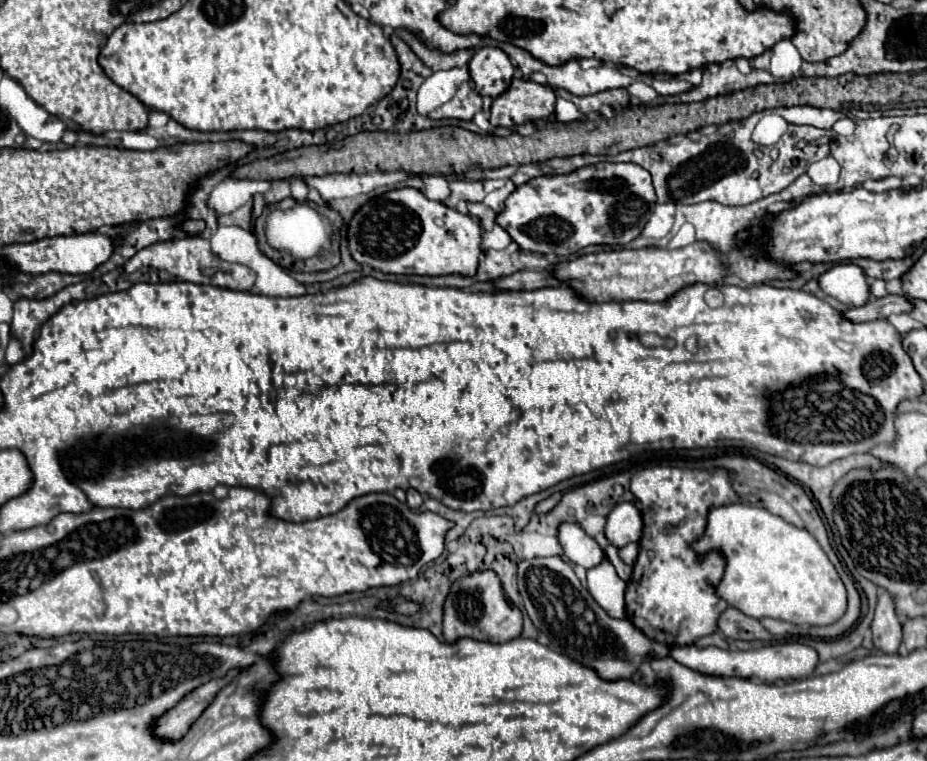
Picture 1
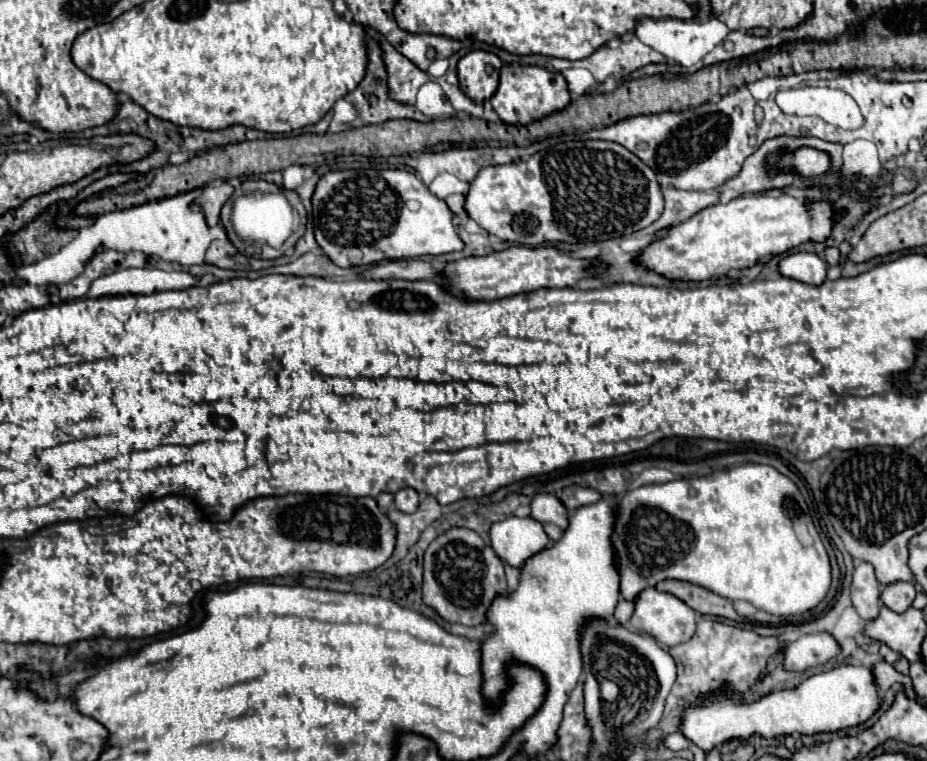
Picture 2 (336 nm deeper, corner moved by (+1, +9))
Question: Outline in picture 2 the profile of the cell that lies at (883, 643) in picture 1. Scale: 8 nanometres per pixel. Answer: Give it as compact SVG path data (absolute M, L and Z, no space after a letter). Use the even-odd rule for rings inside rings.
M856 562L852 580L852 604L862 620L870 622L880 612L880 584L868 562Z

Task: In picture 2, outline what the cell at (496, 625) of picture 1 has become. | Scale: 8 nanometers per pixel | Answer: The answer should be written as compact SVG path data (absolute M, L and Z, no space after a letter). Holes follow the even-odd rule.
M452 528L444 532L440 538L436 538L426 554L424 554L424 586L422 586L424 602L432 606L446 622L450 624L464 624L464 626L480 626L486 624L486 614L490 604L496 596L506 596L506 576L504 576L504 564L492 550L492 546L480 538L472 530L464 528Z

